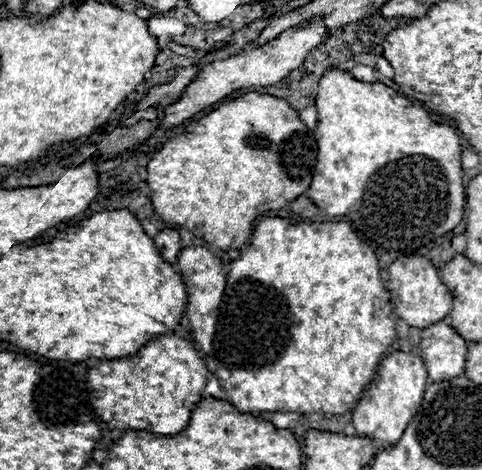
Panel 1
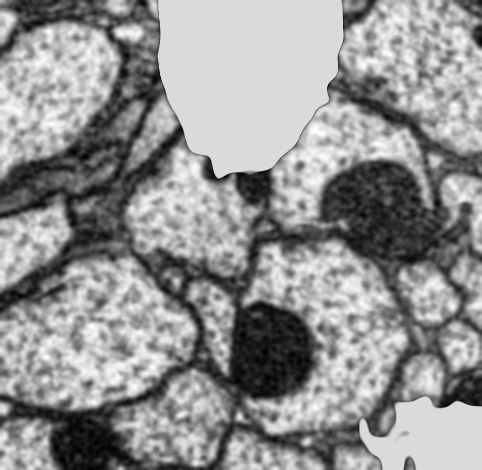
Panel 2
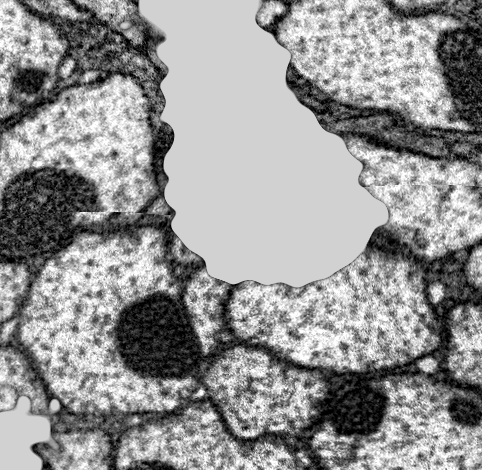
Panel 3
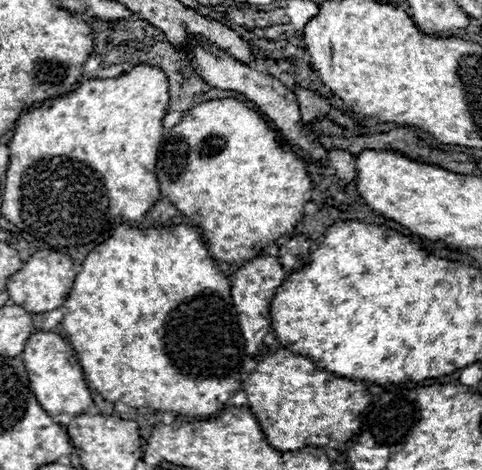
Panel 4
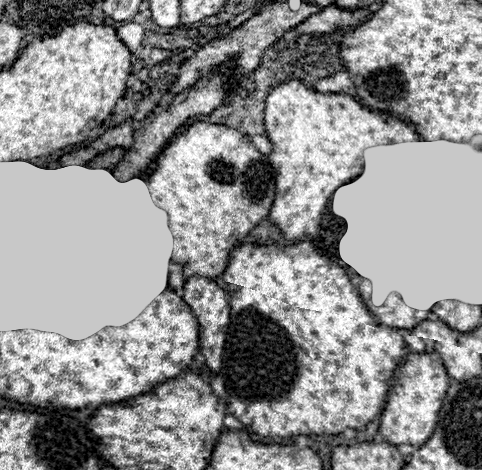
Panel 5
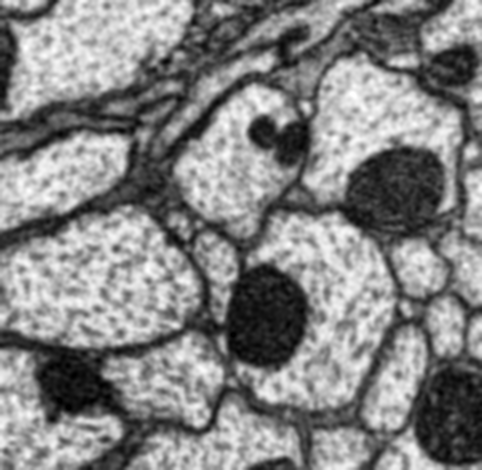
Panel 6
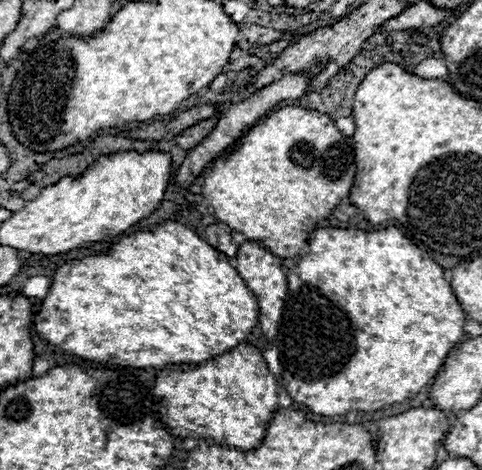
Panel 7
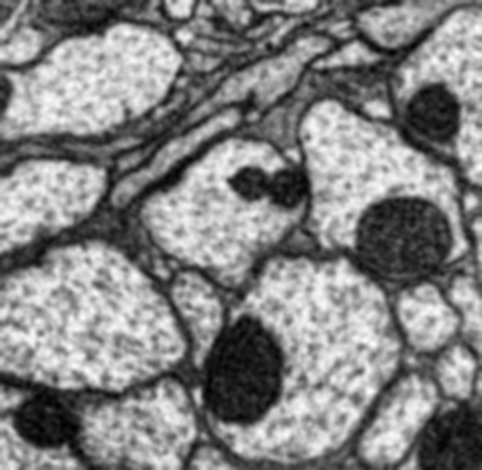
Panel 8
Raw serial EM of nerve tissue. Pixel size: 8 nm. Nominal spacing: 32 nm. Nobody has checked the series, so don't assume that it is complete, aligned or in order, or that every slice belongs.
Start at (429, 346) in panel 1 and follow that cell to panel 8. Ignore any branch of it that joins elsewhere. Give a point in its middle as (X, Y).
(456, 369)

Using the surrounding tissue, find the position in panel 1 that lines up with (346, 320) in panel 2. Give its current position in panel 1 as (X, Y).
(331, 301)

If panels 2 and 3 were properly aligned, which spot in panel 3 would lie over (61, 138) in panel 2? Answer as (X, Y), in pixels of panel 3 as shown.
(344, 94)

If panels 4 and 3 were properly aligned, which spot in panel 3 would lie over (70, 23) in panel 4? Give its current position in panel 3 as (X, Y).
(42, 27)

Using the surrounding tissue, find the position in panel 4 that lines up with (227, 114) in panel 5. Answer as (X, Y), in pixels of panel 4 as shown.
(204, 90)

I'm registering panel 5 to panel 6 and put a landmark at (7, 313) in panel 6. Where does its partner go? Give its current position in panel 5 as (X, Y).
(4, 374)

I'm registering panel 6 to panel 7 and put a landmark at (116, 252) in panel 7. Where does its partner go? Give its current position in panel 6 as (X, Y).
(63, 232)

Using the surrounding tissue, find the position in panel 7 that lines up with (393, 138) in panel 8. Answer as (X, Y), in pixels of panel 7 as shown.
(445, 91)

